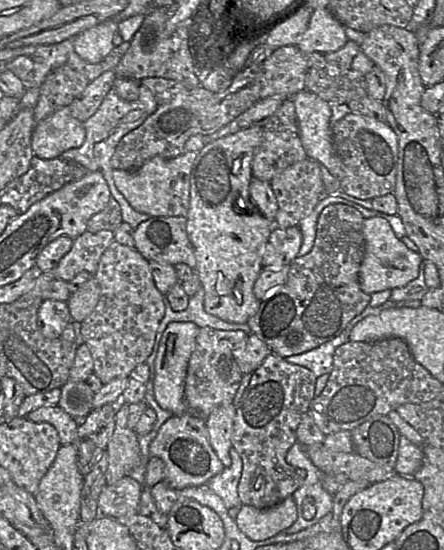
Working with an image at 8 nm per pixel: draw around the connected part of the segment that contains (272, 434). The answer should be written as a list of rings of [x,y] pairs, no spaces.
[[[270,354],[251,374],[243,376],[231,403],[235,410],[232,448],[242,460],[238,495],[242,505],[274,507],[302,486],[306,471],[288,464],[285,456],[297,443],[296,430],[315,396],[317,377],[302,366]]]

